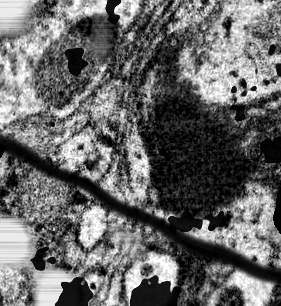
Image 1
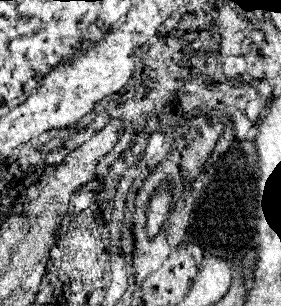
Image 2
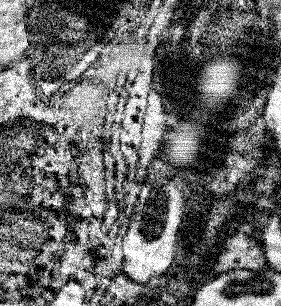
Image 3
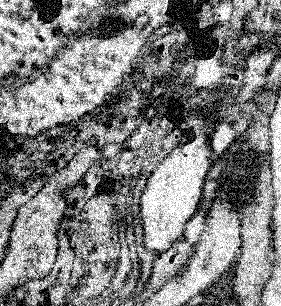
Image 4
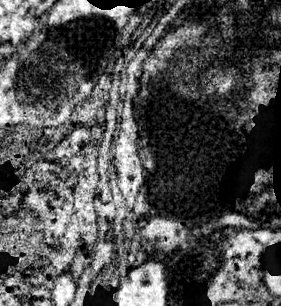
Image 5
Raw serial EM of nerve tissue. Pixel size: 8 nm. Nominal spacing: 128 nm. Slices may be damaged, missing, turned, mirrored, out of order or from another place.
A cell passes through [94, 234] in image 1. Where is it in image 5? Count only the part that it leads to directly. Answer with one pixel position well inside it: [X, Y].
[64, 290]

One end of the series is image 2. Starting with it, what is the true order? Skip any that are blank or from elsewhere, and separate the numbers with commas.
2, 4, 3, 5, 1

